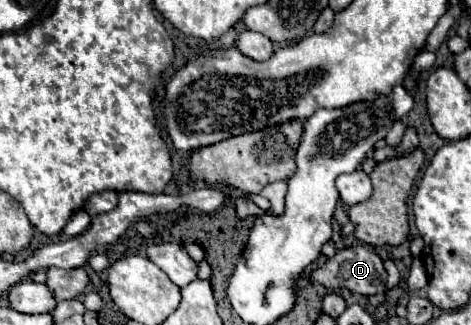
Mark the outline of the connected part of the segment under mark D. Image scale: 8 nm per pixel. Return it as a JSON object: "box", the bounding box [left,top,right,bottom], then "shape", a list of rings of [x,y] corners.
{"box":[311,245,387,297],"shape":[[[363,245],[337,251],[333,259],[311,273],[313,283],[321,283],[329,289],[345,287],[367,297],[385,293],[385,279],[387,271],[381,257]]]}

